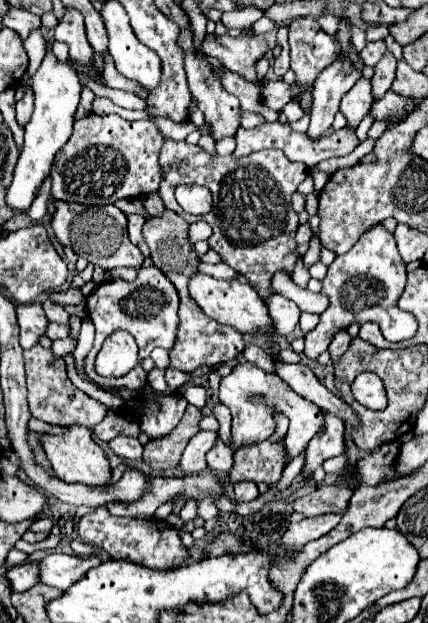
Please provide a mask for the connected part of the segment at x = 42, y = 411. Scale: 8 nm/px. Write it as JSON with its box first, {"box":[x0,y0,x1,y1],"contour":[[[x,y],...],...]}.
{"box":[24,344,108,428],"contour":[[[40,344],[36,348],[30,348],[30,350],[24,350],[24,362],[26,362],[26,388],[28,388],[28,404],[30,404],[30,412],[34,418],[38,420],[44,420],[44,422],[50,422],[50,424],[84,424],[86,428],[94,428],[96,424],[100,424],[100,420],[106,416],[108,408],[90,398],[88,394],[80,392],[66,376],[66,364],[62,358],[54,356],[50,350],[42,348]]]}

